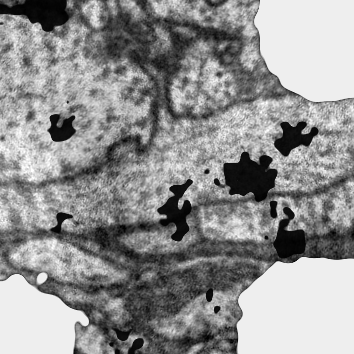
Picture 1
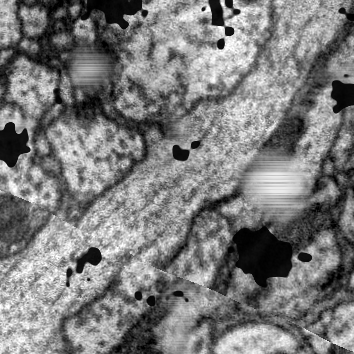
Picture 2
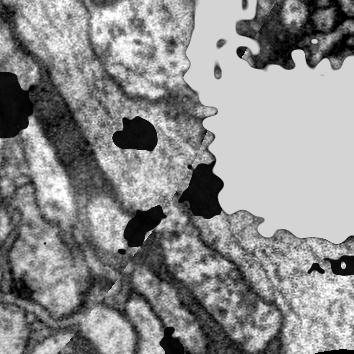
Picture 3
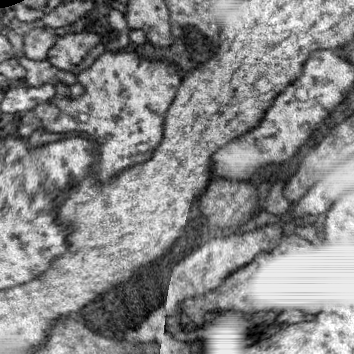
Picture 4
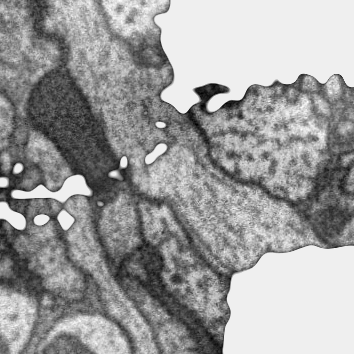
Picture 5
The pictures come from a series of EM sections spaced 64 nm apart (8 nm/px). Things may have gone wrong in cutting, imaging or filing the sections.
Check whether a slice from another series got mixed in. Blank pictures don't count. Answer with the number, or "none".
none

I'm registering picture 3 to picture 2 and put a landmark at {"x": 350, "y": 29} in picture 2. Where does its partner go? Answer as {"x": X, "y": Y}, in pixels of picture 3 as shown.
{"x": 9, "y": 38}

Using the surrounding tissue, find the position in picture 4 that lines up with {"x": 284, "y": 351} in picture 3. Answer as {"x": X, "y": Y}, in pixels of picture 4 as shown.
{"x": 353, "y": 44}

